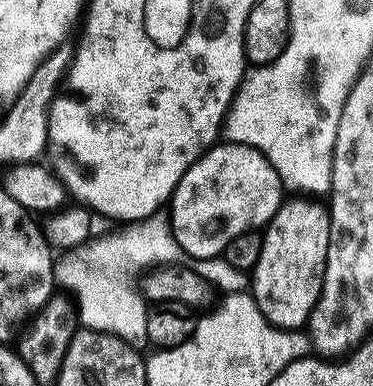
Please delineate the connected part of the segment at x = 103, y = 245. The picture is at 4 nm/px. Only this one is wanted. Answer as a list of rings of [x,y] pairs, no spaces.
[[[156,212],[150,218],[142,218],[139,222],[129,222],[120,225],[119,230],[112,234],[103,234],[92,237],[74,250],[68,250],[62,255],[63,258],[54,263],[55,280],[62,287],[72,286],[75,289],[77,304],[82,315],[93,314],[94,329],[102,329],[107,334],[117,336],[125,340],[129,345],[136,348],[143,348],[148,345],[147,341],[147,311],[149,309],[148,299],[144,298],[141,289],[141,279],[152,268],[158,268],[164,264],[175,264],[180,261],[181,251],[175,232],[171,228],[170,221],[162,218],[162,213]]]

